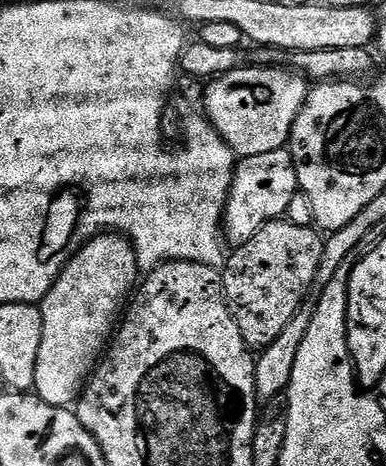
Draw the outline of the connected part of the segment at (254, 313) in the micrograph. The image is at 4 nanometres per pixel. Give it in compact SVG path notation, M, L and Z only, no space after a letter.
M283 217L266 223L256 237L237 244L229 252L220 275L222 289L247 347L267 347L284 333L284 325L292 321L310 293L310 286L320 269L323 242L323 236L314 227L292 225Z

